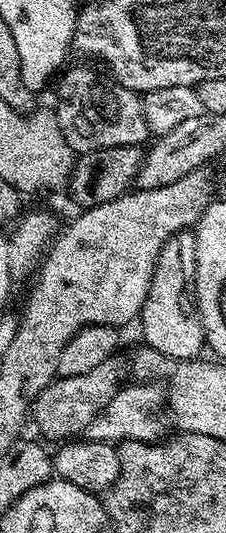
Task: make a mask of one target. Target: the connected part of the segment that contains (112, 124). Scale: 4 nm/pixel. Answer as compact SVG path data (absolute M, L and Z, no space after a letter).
M69 68L58 77L59 89L55 92L53 116L63 135L63 143L72 153L82 154L113 146L143 146L148 143L149 133L140 93L121 86L102 71Z

